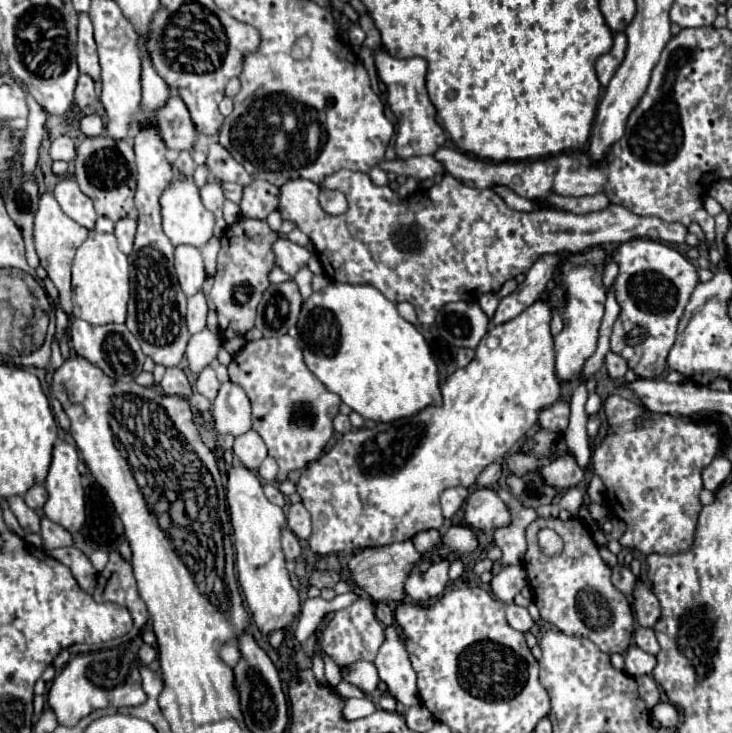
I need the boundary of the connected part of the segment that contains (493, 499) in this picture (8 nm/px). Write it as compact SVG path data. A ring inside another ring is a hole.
M477 489L467 497L465 523L477 531L495 531L511 523L511 509L493 489Z

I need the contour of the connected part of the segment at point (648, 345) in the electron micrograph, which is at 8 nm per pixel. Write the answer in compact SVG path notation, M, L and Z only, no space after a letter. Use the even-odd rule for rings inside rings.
M631 239L613 253L613 261L619 263L619 275L615 279L615 297L621 305L621 313L613 325L611 351L625 357L637 377L653 379L663 375L667 367L667 353L675 343L677 323L685 311L685 305L699 283L697 269L677 249L651 239ZM635 325L647 327L649 335L641 345L627 347L625 333Z

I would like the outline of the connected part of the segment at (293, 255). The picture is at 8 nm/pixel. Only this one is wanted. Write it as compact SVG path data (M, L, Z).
M279 237L273 245L273 253L275 253L275 263L277 267L281 267L285 273L295 275L303 265L307 265L307 261L315 255L313 251L309 251L303 245L297 245L293 241L289 241L287 237Z

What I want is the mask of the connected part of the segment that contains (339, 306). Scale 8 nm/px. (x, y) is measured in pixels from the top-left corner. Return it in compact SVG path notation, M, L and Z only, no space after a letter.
M329 283L325 289L313 293L303 303L297 331L299 347L305 355L309 371L363 419L385 423L417 415L429 405L439 407L443 403L439 371L427 341L413 323L405 321L397 313L395 303L385 299L383 293L371 285Z

